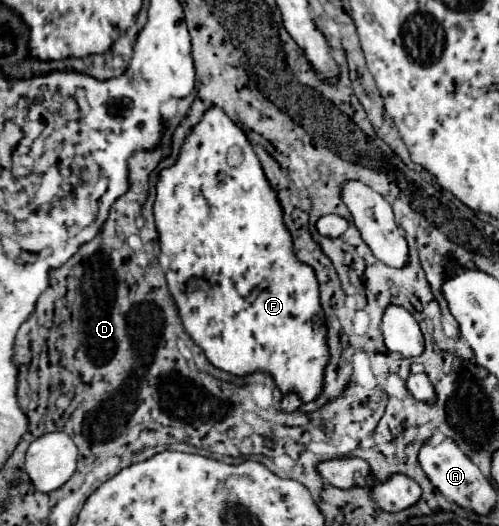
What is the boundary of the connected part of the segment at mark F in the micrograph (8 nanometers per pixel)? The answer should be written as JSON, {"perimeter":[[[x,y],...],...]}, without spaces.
{"perimeter":[[[212,105],[204,111],[198,125],[184,137],[176,163],[158,173],[154,219],[160,251],[172,259],[166,271],[170,297],[178,307],[186,333],[204,351],[208,361],[236,377],[264,371],[272,375],[282,395],[296,393],[302,403],[316,401],[322,393],[324,373],[330,363],[318,279],[312,267],[294,255],[282,205],[250,141],[220,107]]]}

